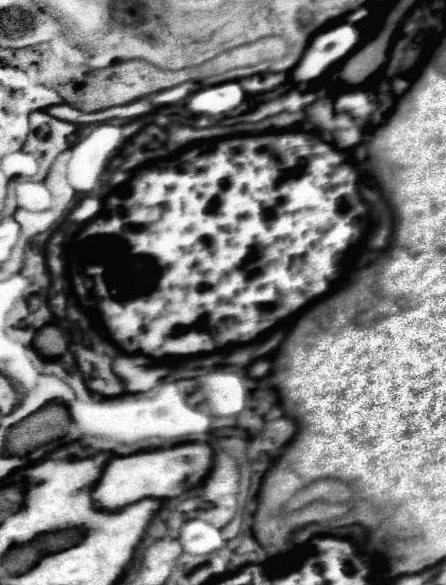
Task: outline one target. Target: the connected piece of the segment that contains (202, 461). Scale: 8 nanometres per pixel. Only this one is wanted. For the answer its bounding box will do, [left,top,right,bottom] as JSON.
[93,442,213,512]

